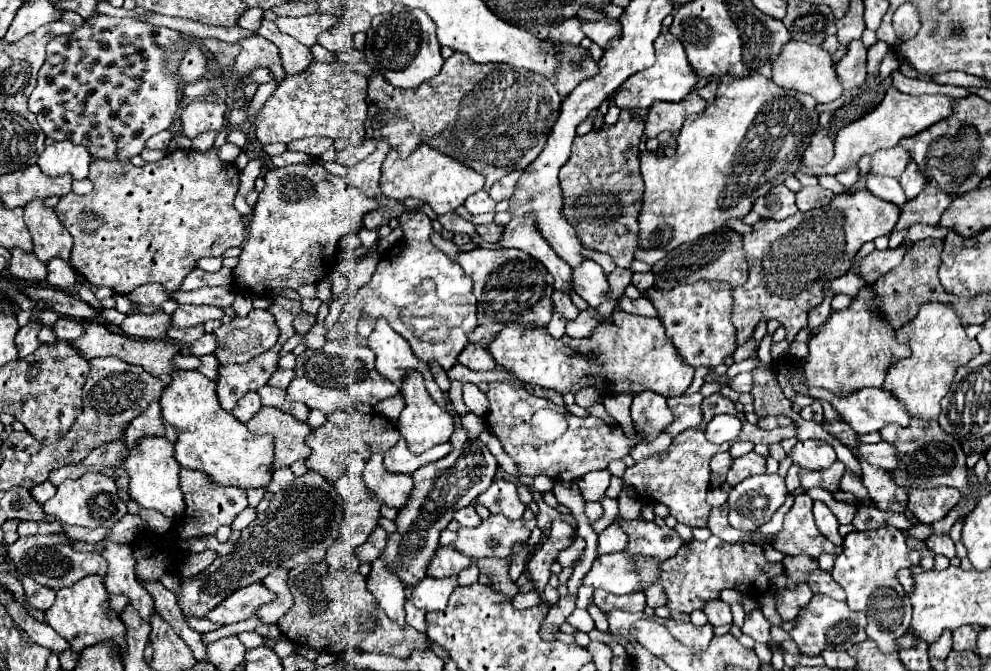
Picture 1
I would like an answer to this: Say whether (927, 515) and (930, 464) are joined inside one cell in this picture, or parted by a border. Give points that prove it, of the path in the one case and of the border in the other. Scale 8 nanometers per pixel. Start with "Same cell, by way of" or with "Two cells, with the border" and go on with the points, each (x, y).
Two cells, with the border (907, 489), (910, 486), (923, 489), (949, 486), (960, 491), (961, 501), (946, 517), (931, 524)

